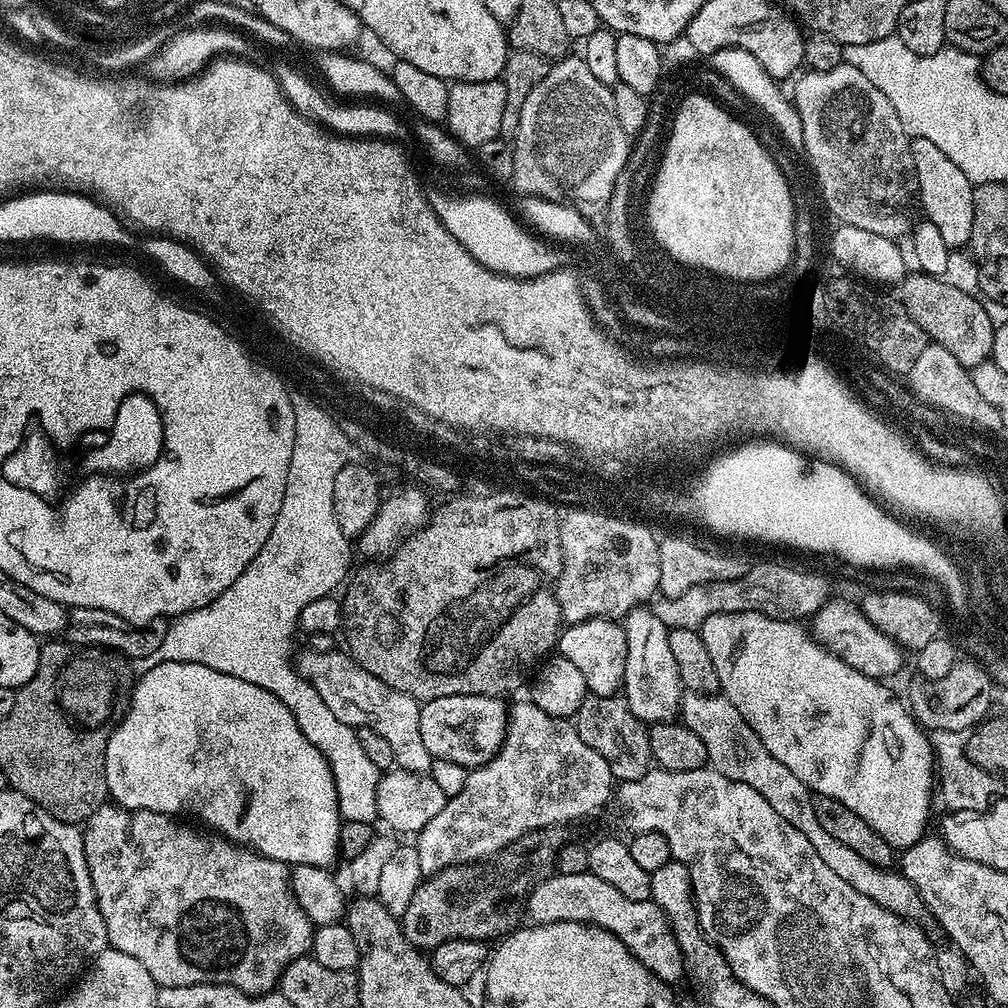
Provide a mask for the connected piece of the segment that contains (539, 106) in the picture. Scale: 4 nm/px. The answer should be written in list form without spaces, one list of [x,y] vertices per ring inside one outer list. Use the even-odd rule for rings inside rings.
[[[574,55],[557,59],[551,65],[546,78],[534,86],[523,103],[517,138],[511,145],[514,172],[510,184],[521,192],[521,197],[536,196],[540,200],[569,204],[571,208],[578,210],[578,214],[596,222],[602,216],[600,204],[608,206],[612,203],[612,194],[620,180],[620,171],[628,160],[630,137],[618,123],[612,88],[594,78],[584,59]]]

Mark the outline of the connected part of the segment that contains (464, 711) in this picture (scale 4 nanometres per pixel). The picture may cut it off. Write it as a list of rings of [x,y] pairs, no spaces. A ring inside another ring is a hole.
[[[458,694],[450,698],[426,700],[420,706],[422,742],[426,742],[433,758],[443,758],[461,764],[464,744],[472,744],[472,728],[505,728],[508,726],[509,705],[498,696]]]

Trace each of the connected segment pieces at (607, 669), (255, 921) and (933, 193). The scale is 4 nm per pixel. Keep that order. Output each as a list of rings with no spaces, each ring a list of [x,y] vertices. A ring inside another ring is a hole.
[[[602,616],[583,619],[569,628],[567,625],[561,631],[558,641],[559,655],[565,656],[578,666],[591,695],[615,696],[623,689],[623,674],[626,673],[627,642],[623,623]]]
[[[106,802],[83,825],[84,853],[90,870],[90,878],[94,886],[94,894],[98,902],[98,910],[102,914],[102,922],[106,922],[106,934],[109,945],[122,954],[130,954],[130,958],[138,958],[146,970],[150,970],[150,978],[160,988],[177,988],[178,986],[198,986],[199,984],[225,984],[237,988],[250,996],[262,996],[273,991],[280,983],[280,975],[299,956],[309,955],[312,946],[314,925],[307,914],[298,906],[296,893],[290,887],[289,865],[278,862],[274,858],[266,858],[251,848],[242,848],[232,843],[225,836],[211,830],[191,828],[175,816],[167,816],[161,812],[147,812],[144,808],[135,810],[122,808],[115,802]]]
[[[915,138],[912,140],[912,153],[916,163],[916,191],[918,204],[924,207],[923,215],[934,226],[938,226],[938,234],[946,241],[950,250],[956,250],[969,243],[974,226],[974,194],[972,181],[930,142],[930,138]]]

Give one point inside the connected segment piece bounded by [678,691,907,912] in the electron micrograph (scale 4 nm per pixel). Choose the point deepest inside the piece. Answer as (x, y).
(733, 749)

